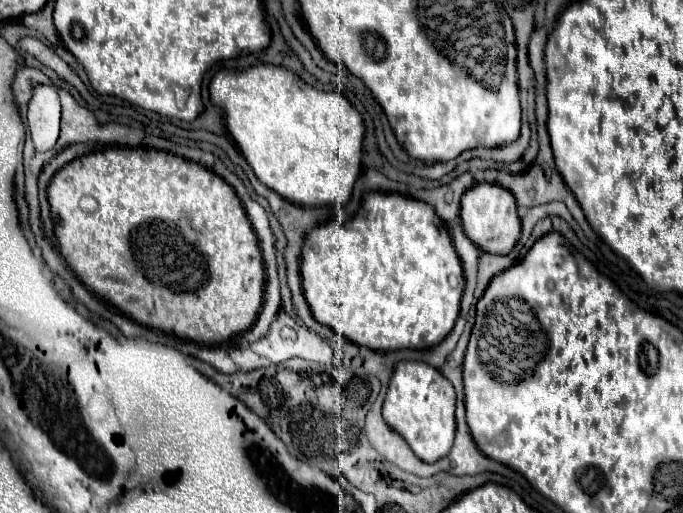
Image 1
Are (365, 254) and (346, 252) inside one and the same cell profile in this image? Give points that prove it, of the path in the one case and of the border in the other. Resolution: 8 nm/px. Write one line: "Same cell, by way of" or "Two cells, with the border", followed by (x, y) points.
Same cell, by way of (355, 249)

